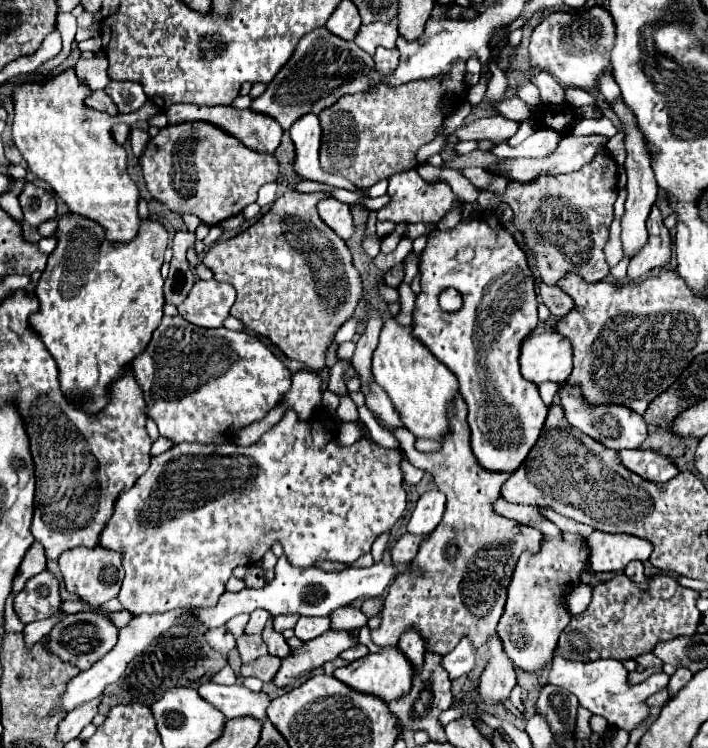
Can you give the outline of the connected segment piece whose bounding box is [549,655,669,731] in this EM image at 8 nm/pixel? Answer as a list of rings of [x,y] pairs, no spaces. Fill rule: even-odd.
[[[555,655],[551,661],[549,683],[565,687],[573,695],[577,695],[581,707],[593,711],[595,715],[605,717],[613,727],[631,731],[649,715],[649,709],[643,705],[645,699],[655,695],[657,691],[665,689],[669,683],[669,675],[655,673],[639,685],[629,685],[625,667],[615,659],[599,659],[599,661],[591,661],[591,663],[579,663],[579,661],[571,661],[571,659]]]

